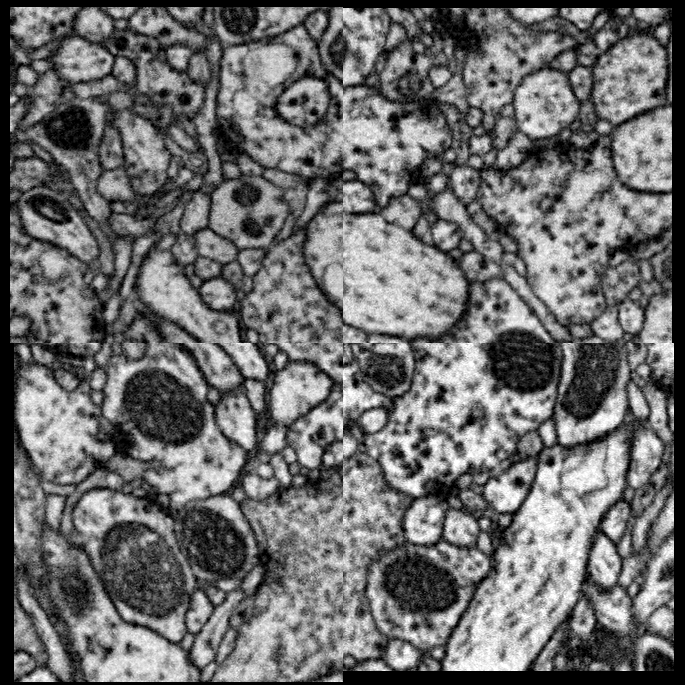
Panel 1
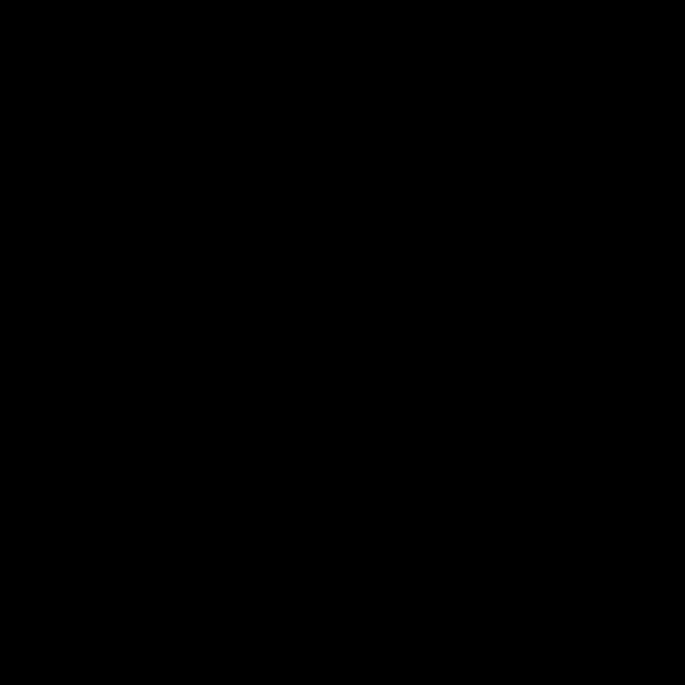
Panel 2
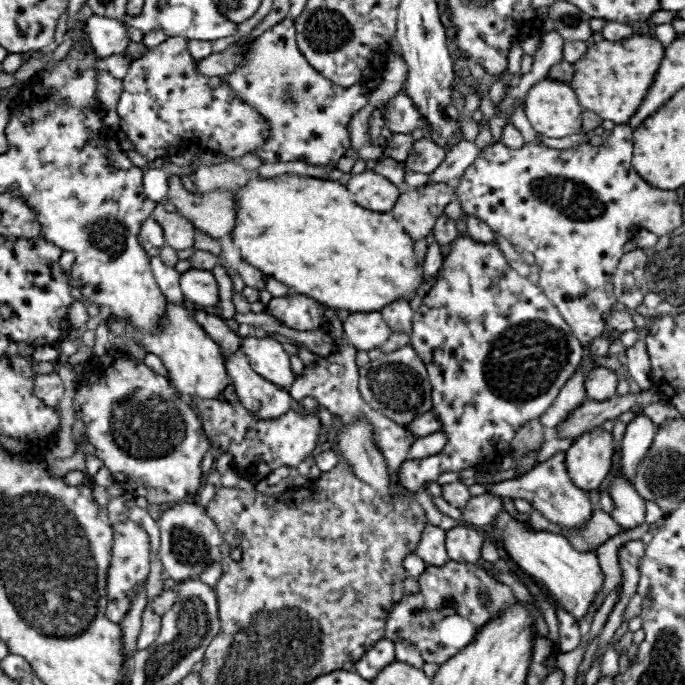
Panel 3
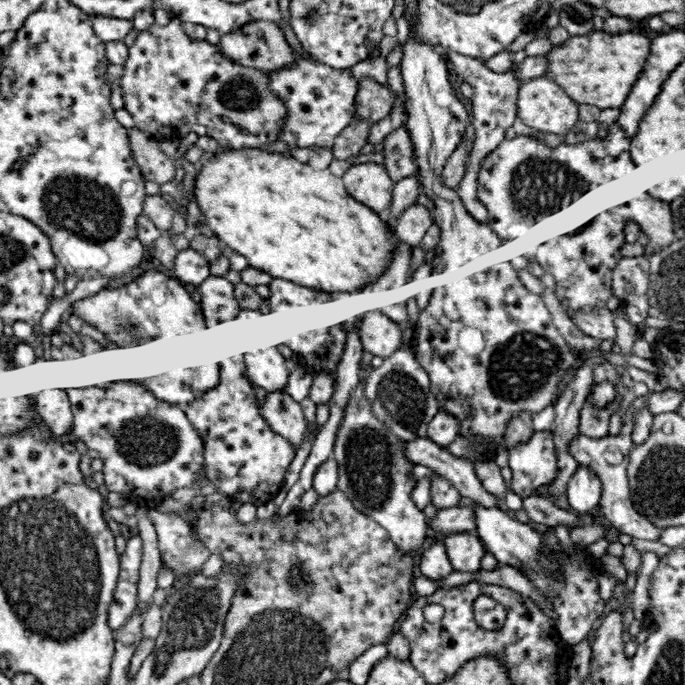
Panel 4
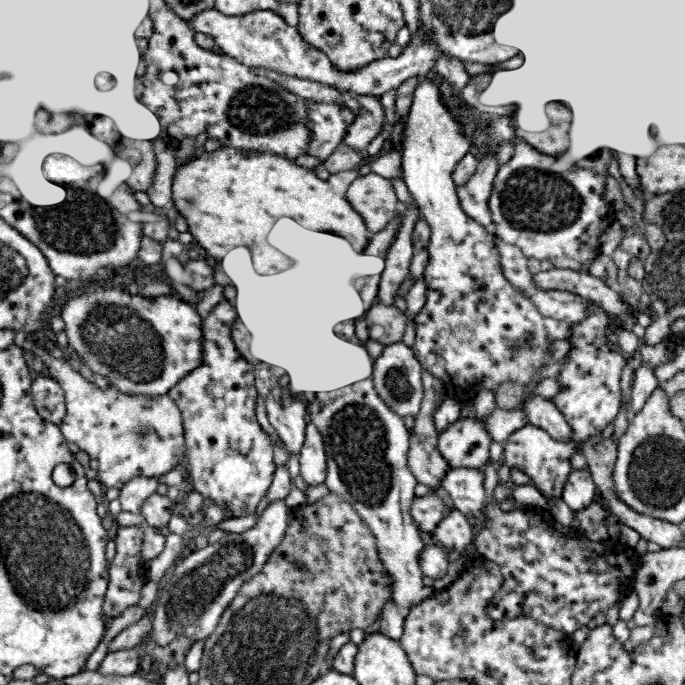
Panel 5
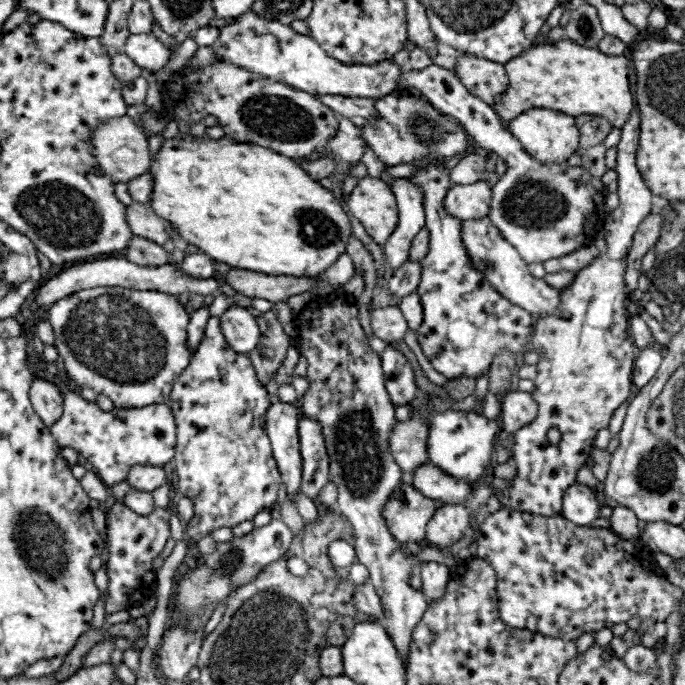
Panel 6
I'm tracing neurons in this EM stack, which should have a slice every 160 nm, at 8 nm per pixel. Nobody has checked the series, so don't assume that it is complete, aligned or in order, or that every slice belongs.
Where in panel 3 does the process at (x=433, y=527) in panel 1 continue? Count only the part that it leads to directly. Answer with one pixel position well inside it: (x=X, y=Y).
(x=431, y=548)

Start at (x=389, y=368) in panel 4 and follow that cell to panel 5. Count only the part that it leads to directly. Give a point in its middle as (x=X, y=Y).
(x=397, y=374)

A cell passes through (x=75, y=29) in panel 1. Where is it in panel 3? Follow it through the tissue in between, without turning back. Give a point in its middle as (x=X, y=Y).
(x=107, y=37)

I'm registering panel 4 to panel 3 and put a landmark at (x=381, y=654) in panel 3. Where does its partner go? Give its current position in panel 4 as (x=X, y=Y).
(x=384, y=663)

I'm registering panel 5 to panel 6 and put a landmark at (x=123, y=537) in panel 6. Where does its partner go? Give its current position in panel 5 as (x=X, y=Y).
(x=123, y=537)

